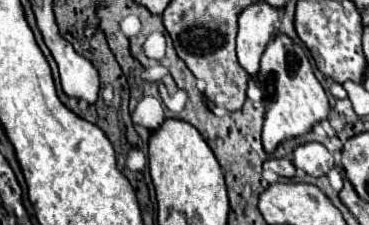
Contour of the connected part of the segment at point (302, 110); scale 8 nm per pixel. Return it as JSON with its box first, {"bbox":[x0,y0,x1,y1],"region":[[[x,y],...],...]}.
{"bbox":[259,35,329,155],"region":[[[277,35],[269,41],[261,57],[259,83],[263,91],[263,103],[267,109],[261,131],[261,143],[267,155],[273,155],[283,141],[309,133],[315,123],[327,119],[329,115],[329,97],[311,69],[307,51],[301,45],[293,43],[287,35]]]}

